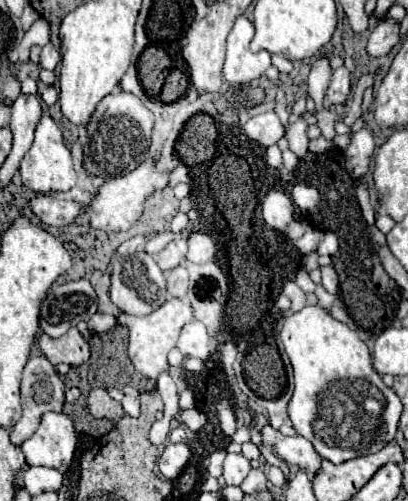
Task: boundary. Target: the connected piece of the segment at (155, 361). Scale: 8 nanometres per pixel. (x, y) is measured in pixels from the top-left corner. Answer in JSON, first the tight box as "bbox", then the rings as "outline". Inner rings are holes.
{"bbox":[119,299,193,379],"outline":[[[167,299],[159,309],[155,309],[151,315],[145,317],[135,317],[135,315],[127,315],[121,313],[119,323],[125,325],[129,329],[129,347],[127,347],[127,355],[131,359],[131,363],[135,365],[135,369],[149,379],[157,379],[157,375],[161,371],[167,371],[167,353],[177,345],[179,333],[181,329],[193,321],[193,307],[181,299]]]}

